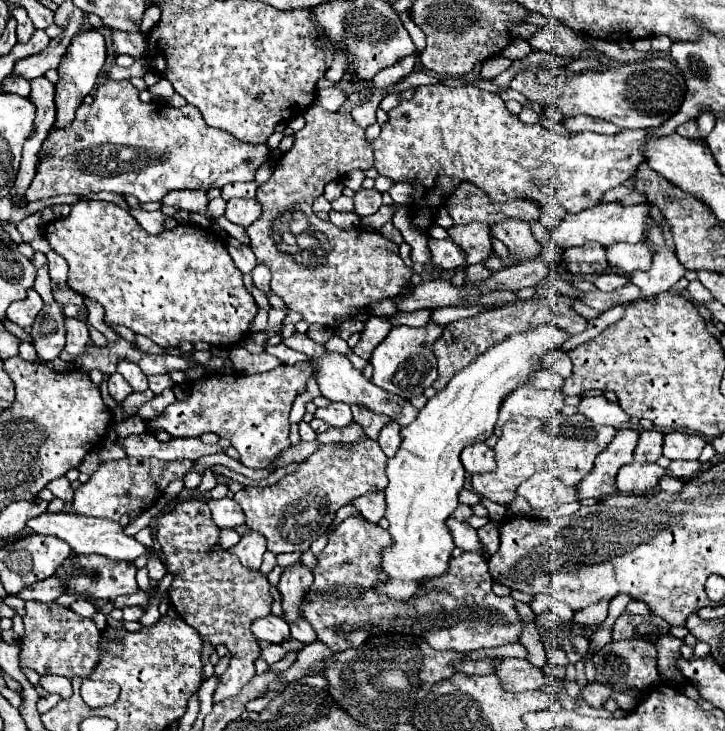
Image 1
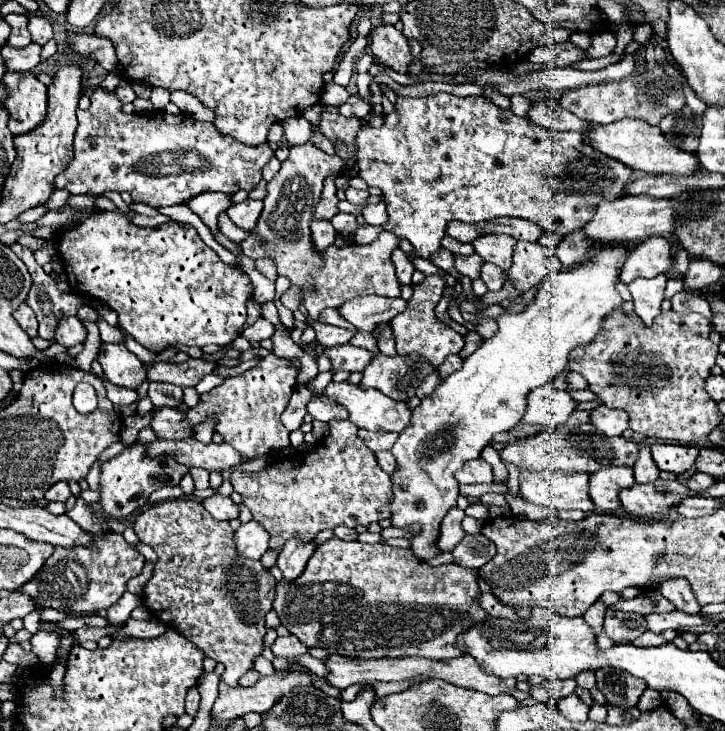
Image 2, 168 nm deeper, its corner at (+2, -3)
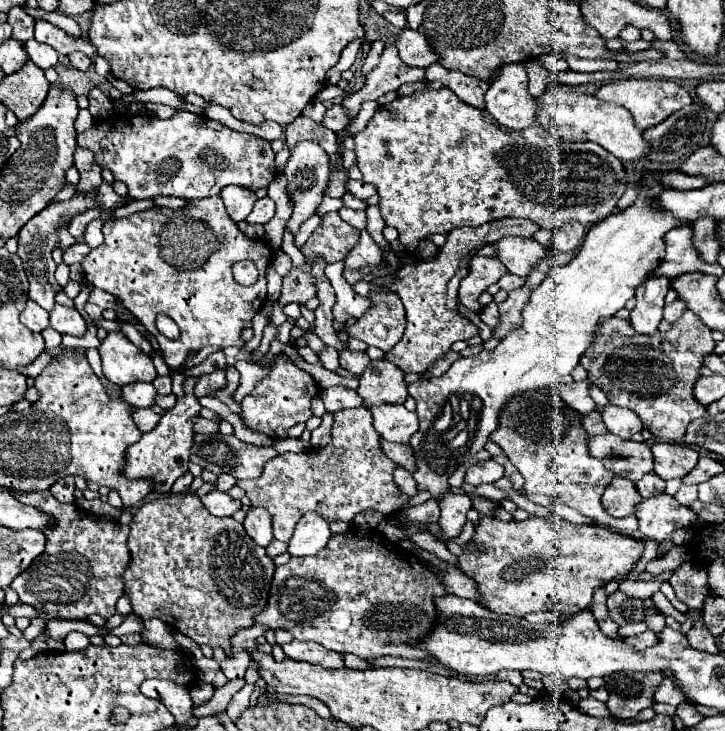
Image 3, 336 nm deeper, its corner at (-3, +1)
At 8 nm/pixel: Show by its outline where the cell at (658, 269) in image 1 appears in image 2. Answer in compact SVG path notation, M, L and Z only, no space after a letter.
M661 274L657 278L645 280L645 278L637 278L633 280L627 288L633 296L633 304L635 304L635 314L645 322L645 326L651 326L653 320L659 316L661 312L661 302L663 302L663 292L665 292L665 284L667 278Z

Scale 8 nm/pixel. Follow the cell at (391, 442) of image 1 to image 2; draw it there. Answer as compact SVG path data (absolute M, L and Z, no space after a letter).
M377 452L375 456L377 456L377 462L381 464L381 468L383 468L389 476L393 474L393 470L397 470L397 462L395 462L395 458L393 458L391 452Z

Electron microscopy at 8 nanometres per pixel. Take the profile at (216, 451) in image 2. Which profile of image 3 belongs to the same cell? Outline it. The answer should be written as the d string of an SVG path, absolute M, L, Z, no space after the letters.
M196 434L190 460L214 474L228 472L234 478L256 478L262 466L274 456L278 456L278 452L272 446L258 448L236 436Z

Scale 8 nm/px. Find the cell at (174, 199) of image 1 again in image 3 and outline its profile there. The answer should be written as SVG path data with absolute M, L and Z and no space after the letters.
M226 186L226 190L220 192L220 198L224 200L226 212L232 220L244 220L256 202L254 192L242 190L242 186Z

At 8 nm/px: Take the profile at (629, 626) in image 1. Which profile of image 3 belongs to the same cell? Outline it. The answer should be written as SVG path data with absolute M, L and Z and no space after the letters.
M614 592L608 596L608 610L610 610L610 618L618 624L618 626L626 626L626 624L634 624L634 622L642 622L644 620L644 604L638 598L628 598L622 592Z

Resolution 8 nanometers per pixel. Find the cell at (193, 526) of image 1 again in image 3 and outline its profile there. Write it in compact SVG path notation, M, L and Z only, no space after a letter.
M194 492L150 498L144 502L130 522L128 548L132 552L132 562L124 574L124 590L130 594L132 612L144 620L160 618L200 646L208 644L230 654L236 632L254 626L254 616L268 606L268 592L276 568L274 562L266 556L262 546L250 540L240 522L212 516Z

